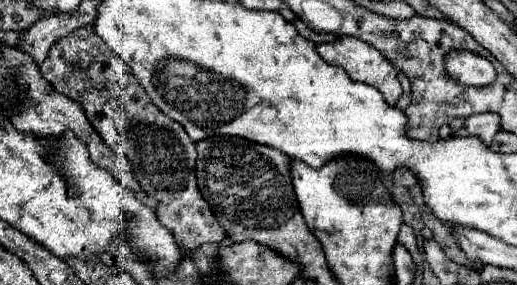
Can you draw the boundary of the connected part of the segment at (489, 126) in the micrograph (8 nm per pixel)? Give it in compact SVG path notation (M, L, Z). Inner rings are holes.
M473 114L465 120L465 126L457 132L451 132L451 136L477 136L483 144L491 144L493 136L499 130L499 118L497 114Z

